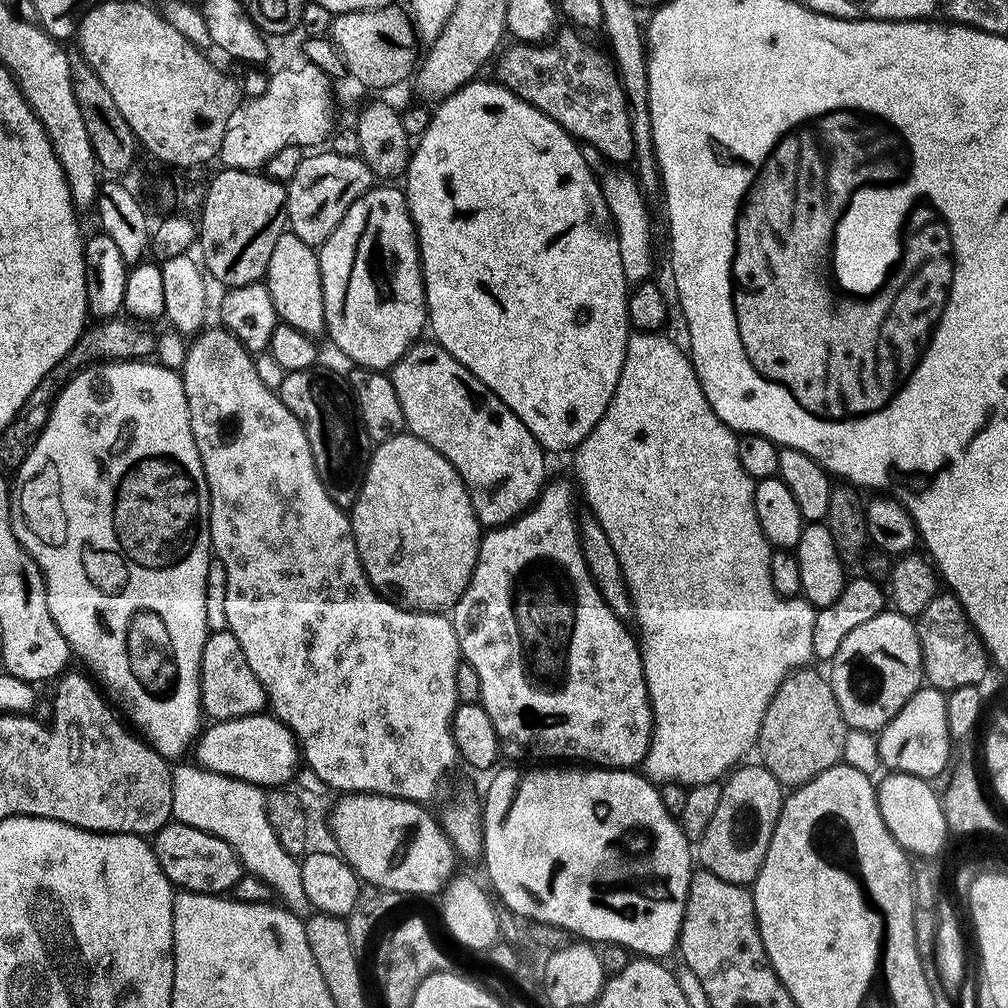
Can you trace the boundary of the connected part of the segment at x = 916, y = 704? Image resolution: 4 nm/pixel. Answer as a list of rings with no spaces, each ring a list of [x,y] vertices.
[[[921,686],[908,702],[890,718],[889,722],[878,733],[877,748],[880,755],[880,763],[888,772],[901,772],[911,776],[921,776],[923,780],[931,781],[932,776],[945,775],[949,767],[950,758],[954,741],[948,723],[946,722],[946,702],[947,695],[931,686]]]

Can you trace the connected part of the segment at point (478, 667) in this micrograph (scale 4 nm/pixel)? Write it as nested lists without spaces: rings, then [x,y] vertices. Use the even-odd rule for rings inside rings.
[[[564,480],[545,483],[543,492],[535,504],[516,520],[503,524],[500,528],[485,531],[480,538],[480,549],[476,565],[472,571],[466,590],[460,595],[459,602],[451,609],[450,619],[462,660],[469,663],[478,674],[481,683],[480,705],[490,714],[490,722],[494,722],[494,730],[498,732],[500,750],[505,757],[529,756],[532,762],[579,762],[584,766],[598,768],[635,769],[643,765],[648,747],[652,741],[652,703],[648,697],[648,687],[644,677],[644,663],[640,657],[640,645],[637,637],[628,633],[629,625],[619,620],[606,606],[594,578],[584,561],[580,549],[580,526],[578,511],[572,505],[573,485]]]

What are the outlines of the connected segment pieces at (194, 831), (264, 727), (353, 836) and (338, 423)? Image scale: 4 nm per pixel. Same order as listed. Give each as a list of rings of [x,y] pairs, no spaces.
[[[170,822],[165,828],[158,829],[151,845],[166,878],[177,889],[186,892],[201,892],[207,896],[228,894],[234,882],[245,875],[244,865],[231,846],[201,828]]]
[[[271,714],[209,723],[196,738],[195,752],[194,760],[199,767],[251,784],[259,784],[265,790],[287,785],[284,783],[295,774],[296,763],[299,765],[302,760],[292,731]]]
[[[350,792],[341,795],[339,799],[332,808],[332,836],[337,844],[335,847],[365,885],[399,892],[405,897],[435,897],[444,891],[445,885],[457,871],[458,855],[452,848],[450,838],[441,828],[441,821],[436,816],[432,817],[425,805],[415,804],[413,800],[396,800],[392,796],[375,796],[369,792]]]
[[[316,371],[284,372],[278,399],[286,405],[290,414],[294,414],[294,418],[300,420],[310,442],[316,473],[326,494],[330,494],[339,508],[350,510],[362,490],[364,471],[368,468],[374,445],[360,421],[351,387],[341,377],[340,381],[328,372]]]

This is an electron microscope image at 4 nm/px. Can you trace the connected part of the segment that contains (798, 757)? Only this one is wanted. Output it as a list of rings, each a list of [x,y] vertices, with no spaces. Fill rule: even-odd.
[[[810,666],[796,669],[781,682],[759,728],[756,747],[759,759],[784,788],[800,787],[842,760],[849,727],[829,679],[814,669]]]

